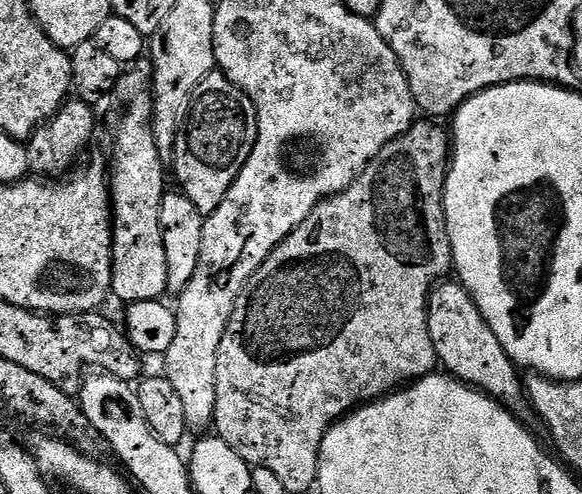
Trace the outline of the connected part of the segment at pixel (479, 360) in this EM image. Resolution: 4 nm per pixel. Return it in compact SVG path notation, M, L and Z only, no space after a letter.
M446 278L440 281L429 296L429 333L440 367L448 375L462 380L478 392L487 393L493 400L498 400L518 420L529 422L529 419L534 419L533 407L525 395L522 373L507 350L499 346L495 330L487 326L487 318L479 314L479 306L475 306L469 291L456 279Z

